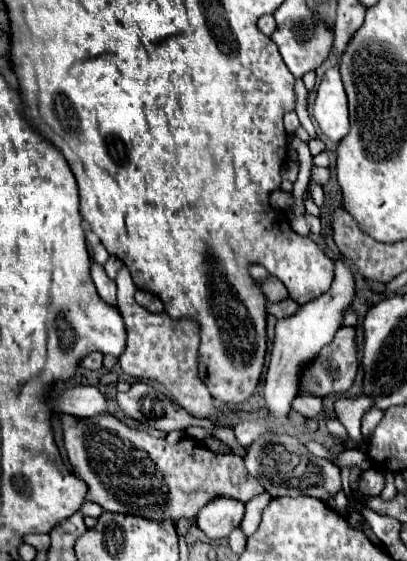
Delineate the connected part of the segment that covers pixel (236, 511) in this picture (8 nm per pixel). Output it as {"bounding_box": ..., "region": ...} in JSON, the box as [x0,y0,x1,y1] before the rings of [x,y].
{"bounding_box":[196,498,244,540],"region":[[[218,498],[200,510],[196,524],[208,538],[222,540],[228,538],[236,526],[240,526],[242,516],[244,516],[242,502],[232,498]]]}

